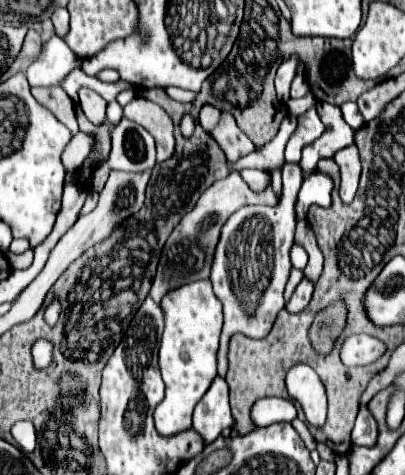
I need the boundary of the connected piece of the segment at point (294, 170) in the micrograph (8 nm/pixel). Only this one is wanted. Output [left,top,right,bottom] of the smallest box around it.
[211,162,303,376]

